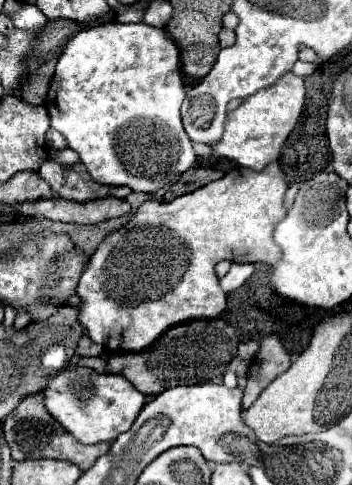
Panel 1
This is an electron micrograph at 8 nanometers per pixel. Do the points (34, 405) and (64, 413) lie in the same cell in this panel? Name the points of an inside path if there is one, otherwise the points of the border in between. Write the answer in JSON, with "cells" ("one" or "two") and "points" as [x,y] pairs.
{"cells":"two","points":[[42,392],[45,396],[45,405],[48,412],[78,442],[87,445],[104,442],[111,443]]}

